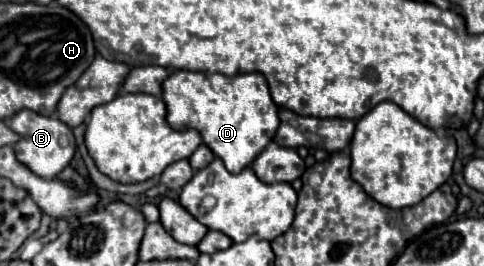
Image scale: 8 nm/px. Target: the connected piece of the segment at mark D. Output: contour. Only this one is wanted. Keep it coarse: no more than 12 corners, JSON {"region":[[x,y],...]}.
{"region":[[174,69],[166,121],[196,129],[230,173],[272,141],[260,73]]}

